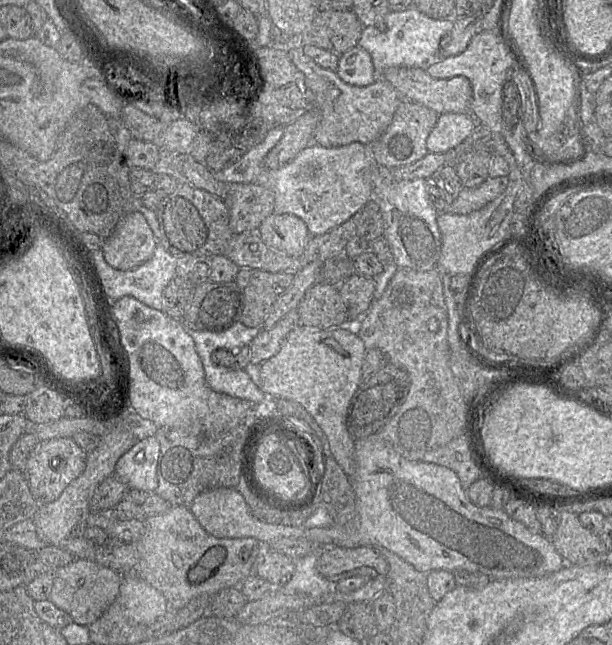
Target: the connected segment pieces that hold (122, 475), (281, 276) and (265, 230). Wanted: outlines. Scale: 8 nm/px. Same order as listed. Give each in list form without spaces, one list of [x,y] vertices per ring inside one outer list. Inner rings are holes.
[[[156,436],[146,437],[118,459],[114,475],[129,489],[155,492],[159,456],[160,443]]]
[[[240,268],[235,277],[243,294],[240,321],[249,328],[261,328],[276,300],[291,286],[295,273]]]
[[[272,213],[257,230],[265,244],[291,257],[300,257],[311,237],[304,221],[292,214]]]

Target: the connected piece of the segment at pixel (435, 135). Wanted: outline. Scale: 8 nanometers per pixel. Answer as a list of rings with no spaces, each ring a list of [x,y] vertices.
[[[441,113],[426,141],[428,152],[444,153],[463,142],[477,121],[471,113]]]

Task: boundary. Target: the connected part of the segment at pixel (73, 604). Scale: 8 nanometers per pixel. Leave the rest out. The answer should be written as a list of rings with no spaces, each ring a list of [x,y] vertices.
[[[77,558],[54,569],[53,578],[49,600],[65,611],[74,623],[89,626],[117,599],[122,574],[92,560]]]

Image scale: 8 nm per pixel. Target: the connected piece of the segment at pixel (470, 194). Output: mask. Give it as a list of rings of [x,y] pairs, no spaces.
[[[487,177],[473,188],[462,187],[458,196],[448,205],[448,211],[455,214],[468,214],[479,210],[496,199],[507,187],[508,177]]]

